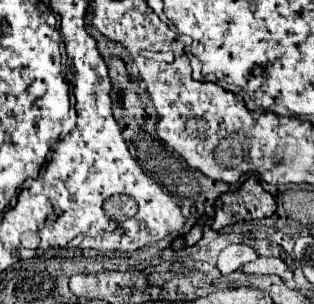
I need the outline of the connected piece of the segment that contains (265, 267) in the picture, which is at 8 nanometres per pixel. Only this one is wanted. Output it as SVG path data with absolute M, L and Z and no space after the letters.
M257 257L255 261L251 263L245 263L241 267L243 273L255 273L255 275L279 275L283 281L289 281L293 279L293 273L291 269L277 257Z

